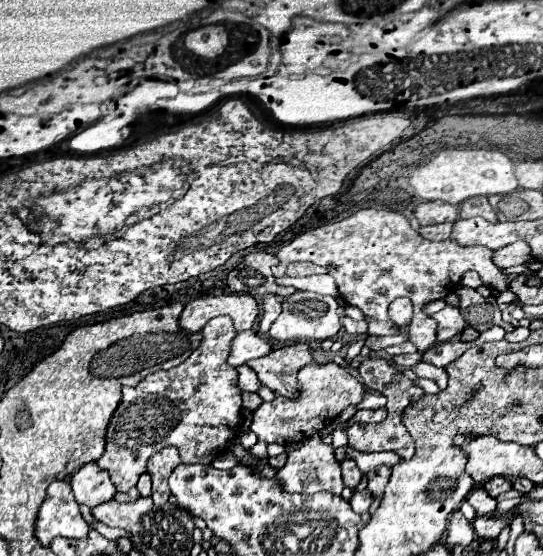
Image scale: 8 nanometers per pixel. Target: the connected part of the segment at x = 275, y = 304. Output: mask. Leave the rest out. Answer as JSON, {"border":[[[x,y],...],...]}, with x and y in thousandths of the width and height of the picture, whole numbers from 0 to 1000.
{"border":[[[490,529],[486,547],[483,547],[483,576],[479,576],[479,597],[494,597],[501,579],[516,568],[519,561],[519,536],[508,529]]]}

